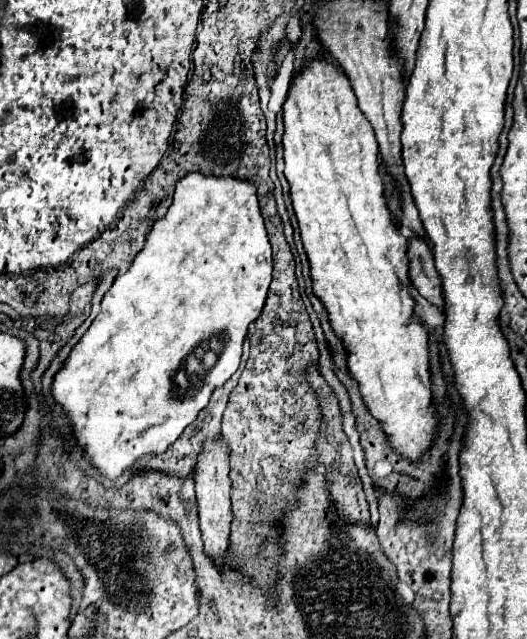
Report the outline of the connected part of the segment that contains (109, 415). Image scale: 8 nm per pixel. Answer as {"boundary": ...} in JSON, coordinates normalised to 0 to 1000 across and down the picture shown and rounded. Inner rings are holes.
{"boundary":[[[359,271],[336,283],[332,311],[328,311],[313,343],[294,346],[294,352],[287,355],[287,362],[275,374],[271,390],[256,399],[249,418],[237,427],[230,427],[218,437],[218,443],[211,446],[211,452],[199,459],[195,471],[192,471],[192,487],[184,490],[184,496],[176,499],[173,512],[154,527],[154,534],[135,546],[120,574],[101,590],[97,618],[101,618],[104,631],[120,640],[120,649],[127,653],[127,659],[139,665],[139,687],[142,687],[146,700],[154,703],[157,721],[169,721],[169,728],[180,731],[188,737],[188,743],[195,743],[199,750],[222,753],[271,712],[279,712],[279,715],[302,712],[302,709],[317,706],[317,700],[324,700],[340,687],[340,681],[351,674],[351,668],[362,665],[374,656],[378,643],[397,631],[400,615],[412,606],[419,606],[450,581],[454,565],[457,565],[457,540],[469,524],[469,512],[499,487],[499,477],[507,468],[507,452],[514,443],[514,424],[518,424],[514,383],[510,383],[503,349],[499,349],[499,340],[491,330],[488,296],[480,286],[450,283],[442,277],[393,277],[381,271]]]}

